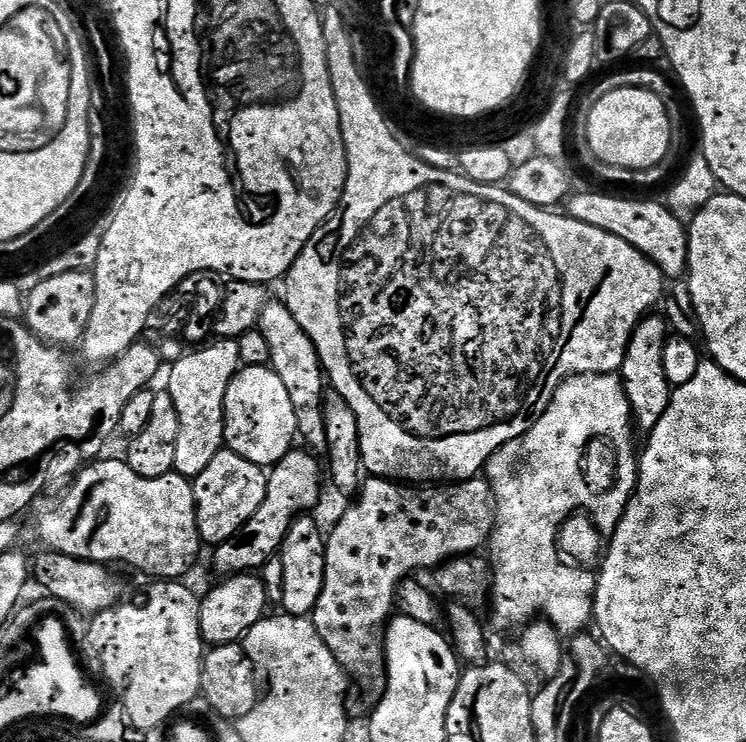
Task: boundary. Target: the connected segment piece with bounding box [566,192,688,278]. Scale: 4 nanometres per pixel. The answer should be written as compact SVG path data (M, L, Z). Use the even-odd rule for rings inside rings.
M580 192L577 194L569 195L566 201L567 215L574 217L578 222L586 222L590 226L598 226L598 230L606 230L610 234L614 234L618 238L622 238L622 242L630 242L630 246L634 246L634 250L638 250L646 258L650 258L660 268L661 274L666 278L672 278L672 276L683 277L688 271L688 229L685 221L679 220L677 216L668 209L667 203L661 202L660 204L656 200L623 200L620 196L611 196L608 192Z

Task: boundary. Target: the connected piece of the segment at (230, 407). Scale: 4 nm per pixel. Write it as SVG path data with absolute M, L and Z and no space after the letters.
M270 366L262 368L241 367L226 390L224 403L224 442L227 451L254 462L262 469L282 462L288 452L293 451L298 440L298 418L294 414L294 402Z

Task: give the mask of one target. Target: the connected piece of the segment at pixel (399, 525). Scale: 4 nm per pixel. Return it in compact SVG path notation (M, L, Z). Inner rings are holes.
M368 478L363 481L355 500L356 505L346 509L344 517L337 522L336 532L344 536L345 542L352 547L356 556L328 555L324 589L310 619L341 668L351 679L353 676L357 686L361 688L360 700L365 705L356 704L353 708L351 705L350 712L353 717L364 718L384 696L387 677L382 637L386 631L385 625L397 607L396 592L400 583L413 574L420 574L416 572L423 568L435 570L445 560L479 553L480 547L483 544L485 547L492 535L494 497L492 485L484 478L448 482L443 486L409 486L392 478Z

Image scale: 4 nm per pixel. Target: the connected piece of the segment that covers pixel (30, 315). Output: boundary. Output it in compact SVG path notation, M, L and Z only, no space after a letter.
M91 271L58 274L58 278L38 282L38 286L27 293L23 319L32 333L53 346L79 345L88 328L90 314L94 314L95 301L96 278Z

